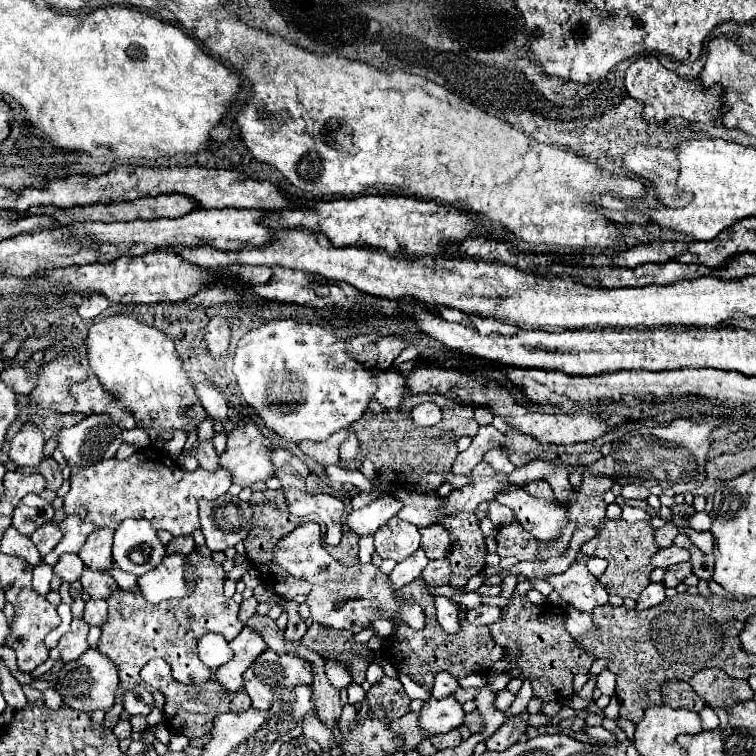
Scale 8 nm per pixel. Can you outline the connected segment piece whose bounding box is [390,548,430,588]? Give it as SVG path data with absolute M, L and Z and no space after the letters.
M418 548L418 550L416 550L412 556L408 556L404 562L396 564L396 568L394 568L392 574L390 574L390 584L392 584L394 588L406 586L408 582L412 582L414 578L418 578L418 576L422 574L422 570L424 570L424 566L426 566L428 562L430 562L430 560L428 560L428 556L424 554L424 550Z

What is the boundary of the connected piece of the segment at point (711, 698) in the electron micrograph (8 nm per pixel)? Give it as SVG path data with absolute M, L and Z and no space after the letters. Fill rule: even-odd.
M704 668L696 672L690 680L694 692L710 706L710 708L732 708L734 704L746 702L754 698L754 690L746 680L730 678L720 668Z

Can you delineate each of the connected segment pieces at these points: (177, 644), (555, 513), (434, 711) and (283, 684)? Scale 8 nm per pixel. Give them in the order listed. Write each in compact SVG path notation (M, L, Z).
M198 552L188 555L190 572L186 572L186 578L196 582L196 590L188 598L152 604L152 602L144 600L144 596L140 594L140 588L132 588L128 592L118 588L108 598L108 606L110 606L108 622L102 626L98 650L102 654L106 654L108 658L112 658L112 662L118 666L120 690L116 694L114 706L106 712L104 726L114 728L118 724L120 712L124 710L124 706L122 706L124 692L142 684L138 672L148 660L164 658L170 664L172 676L178 682L202 684L204 680L210 678L210 670L206 666L202 666L202 662L198 660L198 652L196 652L198 640L208 632L222 634L226 640L234 640L240 634L242 622L238 620L238 604L234 600L226 598L222 592L224 578L226 578L222 566L216 564L212 558L206 558L206 556L202 558L202 556L194 556L194 554L198 554Z
M504 488L496 500L514 510L516 520L538 540L552 540L560 536L560 528L568 522L566 510L558 502L534 498L522 488Z
M448 696L442 700L430 698L424 702L420 710L420 728L428 736L458 728L462 726L462 722L464 722L464 710L454 696Z
M268 648L244 672L244 688L252 700L252 706L258 710L268 710L274 700L292 702L292 688L298 684L312 684L312 666L298 656L290 656L290 654L280 656Z

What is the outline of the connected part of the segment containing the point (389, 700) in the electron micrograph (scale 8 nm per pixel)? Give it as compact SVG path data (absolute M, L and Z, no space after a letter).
M384 676L366 692L366 700L370 708L374 708L376 704L384 704L388 720L396 720L410 712L410 698L406 696L398 678Z

